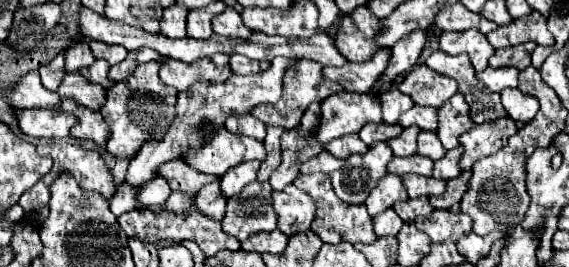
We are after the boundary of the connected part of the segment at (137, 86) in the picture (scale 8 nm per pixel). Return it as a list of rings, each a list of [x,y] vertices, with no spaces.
[[[159,62],[139,64],[137,70],[125,82],[113,84],[107,90],[105,106],[101,106],[99,112],[105,118],[105,122],[109,122],[109,130],[111,130],[111,136],[107,142],[109,154],[131,160],[145,140],[161,138],[163,132],[169,128],[171,120],[175,118],[177,90],[173,90],[171,86],[165,86],[157,72],[159,72]]]

